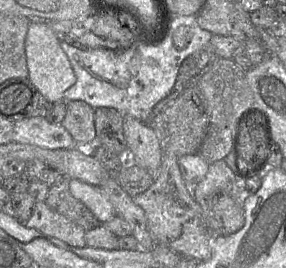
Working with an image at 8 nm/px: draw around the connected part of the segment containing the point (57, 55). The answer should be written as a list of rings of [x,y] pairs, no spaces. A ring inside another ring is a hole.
[[[31,21],[25,39],[25,55],[28,69],[27,78],[49,102],[63,100],[64,92],[76,82],[76,77],[64,53],[56,33],[49,27],[48,21]]]

